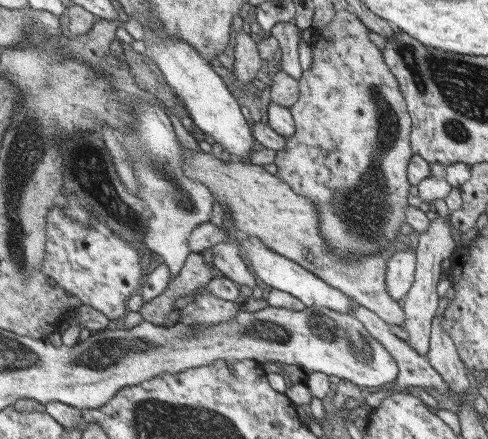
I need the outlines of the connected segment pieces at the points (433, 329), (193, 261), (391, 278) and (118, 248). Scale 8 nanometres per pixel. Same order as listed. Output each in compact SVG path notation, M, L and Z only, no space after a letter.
M435 316L430 324L429 344L424 357L437 371L437 374L461 399L468 398L469 380L465 374L465 366L457 357L453 340L441 328L443 316Z
M189 252L184 266L167 283L167 287L161 291L161 294L143 302L138 311L141 318L154 325L163 324L165 316L179 307L186 296L190 296L193 289L206 286L212 278L211 270L203 262L202 255Z
M411 247L394 251L388 258L385 277L388 283L389 296L393 300L404 298L407 289L413 283L413 271L415 271L415 255Z
M58 204L48 209L45 223L45 256L41 261L41 274L49 276L57 288L69 292L79 304L95 308L108 318L115 320L125 312L125 300L139 289L141 266L137 248L117 238L103 224L85 227L71 221Z

